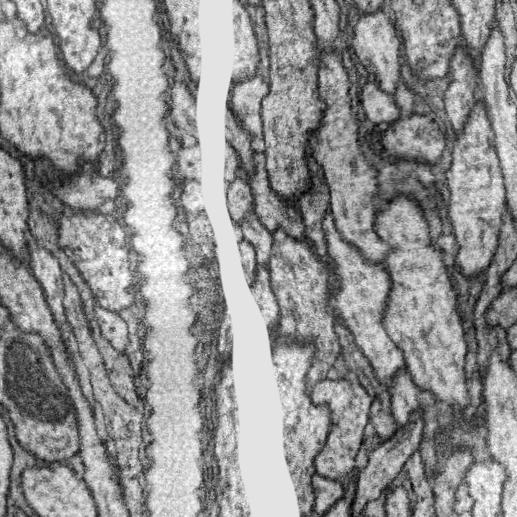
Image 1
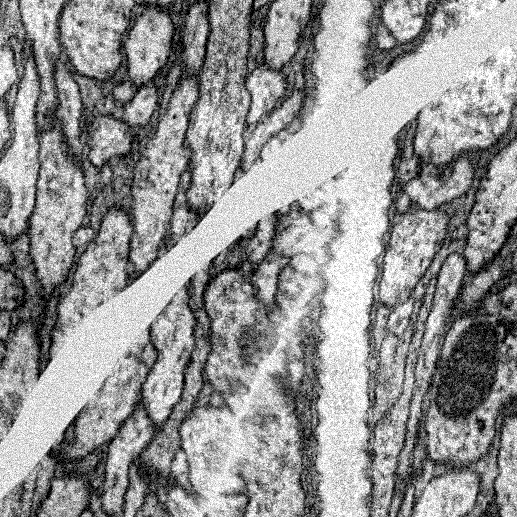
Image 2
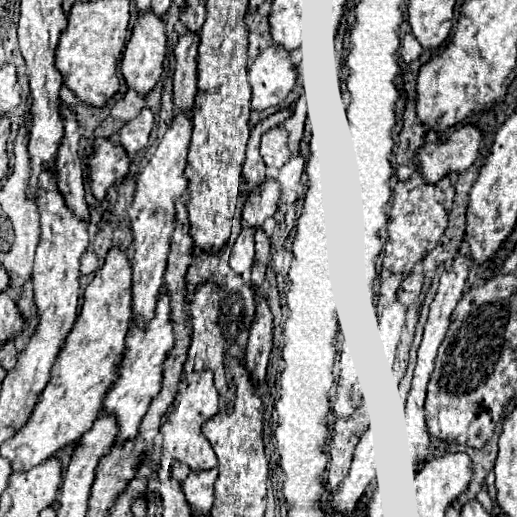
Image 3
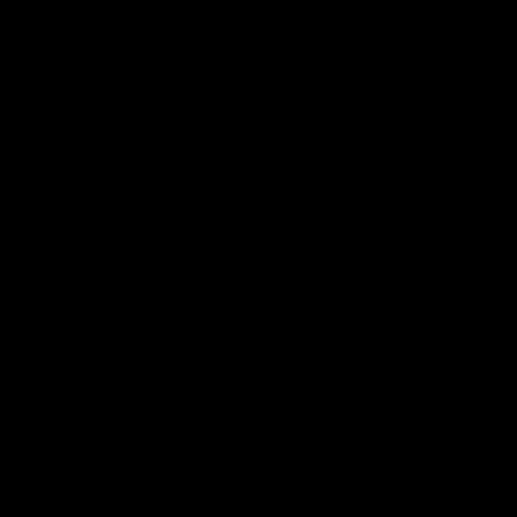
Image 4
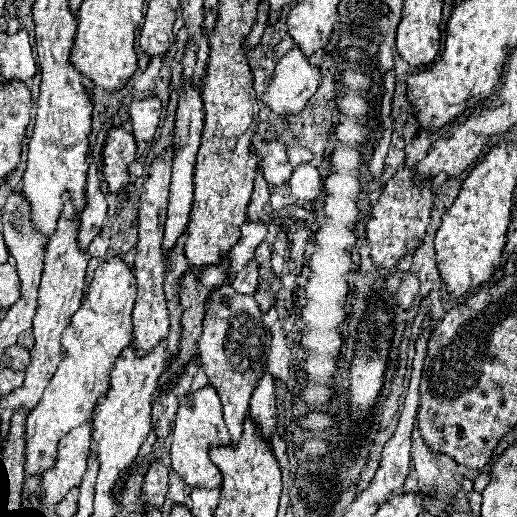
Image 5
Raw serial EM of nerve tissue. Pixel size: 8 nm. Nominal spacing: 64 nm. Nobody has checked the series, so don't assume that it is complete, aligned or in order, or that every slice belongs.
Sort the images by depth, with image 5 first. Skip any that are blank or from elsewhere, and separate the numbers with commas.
5, 3, 2, 1

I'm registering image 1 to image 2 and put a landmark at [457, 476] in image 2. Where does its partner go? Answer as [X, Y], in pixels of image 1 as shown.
[51, 476]

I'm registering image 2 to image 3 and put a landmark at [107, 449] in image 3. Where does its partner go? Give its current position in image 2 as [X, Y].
[138, 452]

